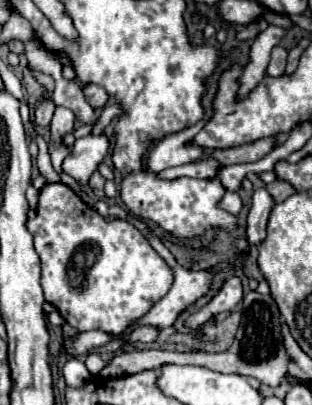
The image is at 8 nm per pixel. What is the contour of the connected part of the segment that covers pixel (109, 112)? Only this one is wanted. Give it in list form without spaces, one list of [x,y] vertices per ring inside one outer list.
[[[117,103],[108,104],[108,106],[106,106],[103,109],[100,118],[98,119],[98,121],[96,122],[91,131],[91,134],[93,135],[101,134],[104,131],[104,129],[111,123],[111,121],[115,117],[119,116],[121,113],[122,109],[120,108],[119,104]]]

